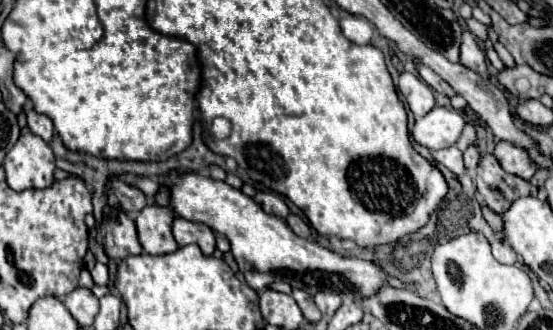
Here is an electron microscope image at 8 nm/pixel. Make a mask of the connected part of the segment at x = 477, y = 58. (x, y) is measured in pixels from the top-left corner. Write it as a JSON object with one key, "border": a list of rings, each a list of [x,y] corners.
{"border":[[[464,30],[464,36],[462,36],[462,50],[460,50],[460,62],[478,72],[478,74],[486,74],[486,54],[480,50],[476,38]]]}

